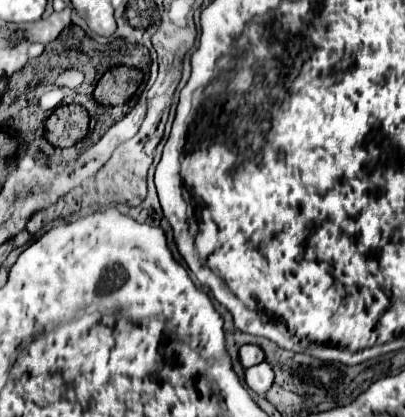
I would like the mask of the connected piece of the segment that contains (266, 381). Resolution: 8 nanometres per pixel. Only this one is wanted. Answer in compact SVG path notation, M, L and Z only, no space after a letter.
M261 362L261 364L255 364L255 366L247 368L245 370L245 382L259 396L265 396L265 392L273 384L273 370L271 370L271 366L267 366L267 362Z

